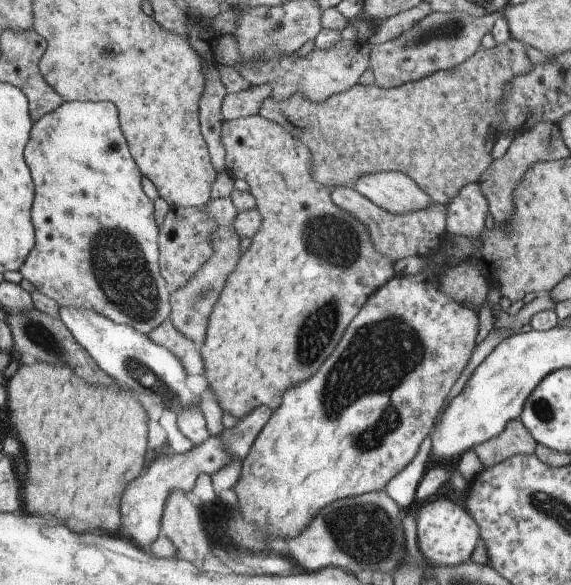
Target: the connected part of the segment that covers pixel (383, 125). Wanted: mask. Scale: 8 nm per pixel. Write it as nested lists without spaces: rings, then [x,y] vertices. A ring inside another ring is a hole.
[[[510,38],[508,43],[497,44],[493,48],[478,49],[474,55],[471,55],[469,59],[465,59],[463,63],[459,63],[456,67],[431,73],[431,75],[427,75],[427,77],[421,77],[418,81],[409,81],[408,83],[400,84],[398,87],[388,87],[388,89],[379,87],[379,83],[376,82],[369,85],[361,85],[359,83],[359,85],[355,85],[351,91],[329,97],[329,99],[323,101],[323,103],[311,101],[311,99],[305,97],[303,93],[295,93],[293,97],[289,97],[289,99],[285,99],[285,101],[277,101],[277,99],[269,97],[263,101],[263,105],[257,115],[265,117],[273,121],[273,123],[282,125],[289,133],[295,133],[297,138],[303,141],[307,147],[310,147],[311,155],[313,155],[313,172],[311,175],[317,183],[329,189],[335,189],[335,187],[341,187],[341,185],[352,187],[357,179],[361,179],[360,174],[363,173],[369,175],[369,173],[379,173],[379,171],[399,171],[413,179],[415,185],[418,185],[419,189],[422,189],[423,193],[426,193],[433,202],[447,205],[457,196],[459,189],[462,189],[465,185],[476,183],[479,177],[485,172],[485,169],[487,169],[493,161],[489,153],[491,153],[492,144],[497,134],[497,125],[499,125],[499,121],[503,121],[503,115],[499,113],[502,85],[509,83],[509,81],[511,81],[513,77],[517,77],[517,75],[529,73],[531,69],[533,69],[533,65],[531,61],[529,61],[529,57],[525,55],[525,45]]]

